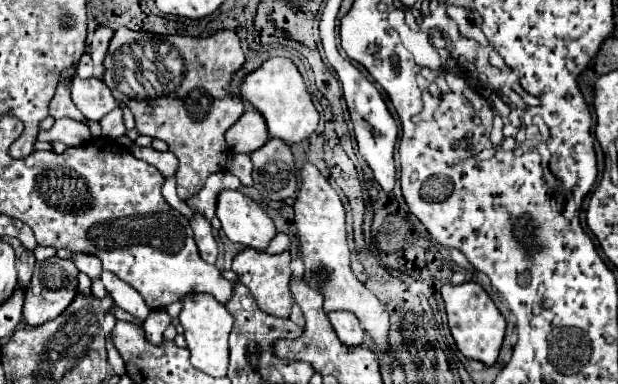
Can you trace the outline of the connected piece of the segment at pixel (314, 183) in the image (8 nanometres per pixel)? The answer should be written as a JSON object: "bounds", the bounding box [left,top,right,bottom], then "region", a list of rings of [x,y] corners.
{"bounds":[293,162,389,350],"region":[[[305,162],[301,168],[301,186],[293,210],[295,210],[295,226],[301,246],[301,258],[305,264],[303,280],[307,282],[307,286],[323,292],[325,312],[331,310],[353,312],[359,318],[363,330],[371,332],[371,336],[377,340],[379,350],[387,350],[389,314],[385,306],[361,282],[357,282],[355,274],[349,268],[351,260],[345,232],[345,210],[341,198],[313,162]]]}

